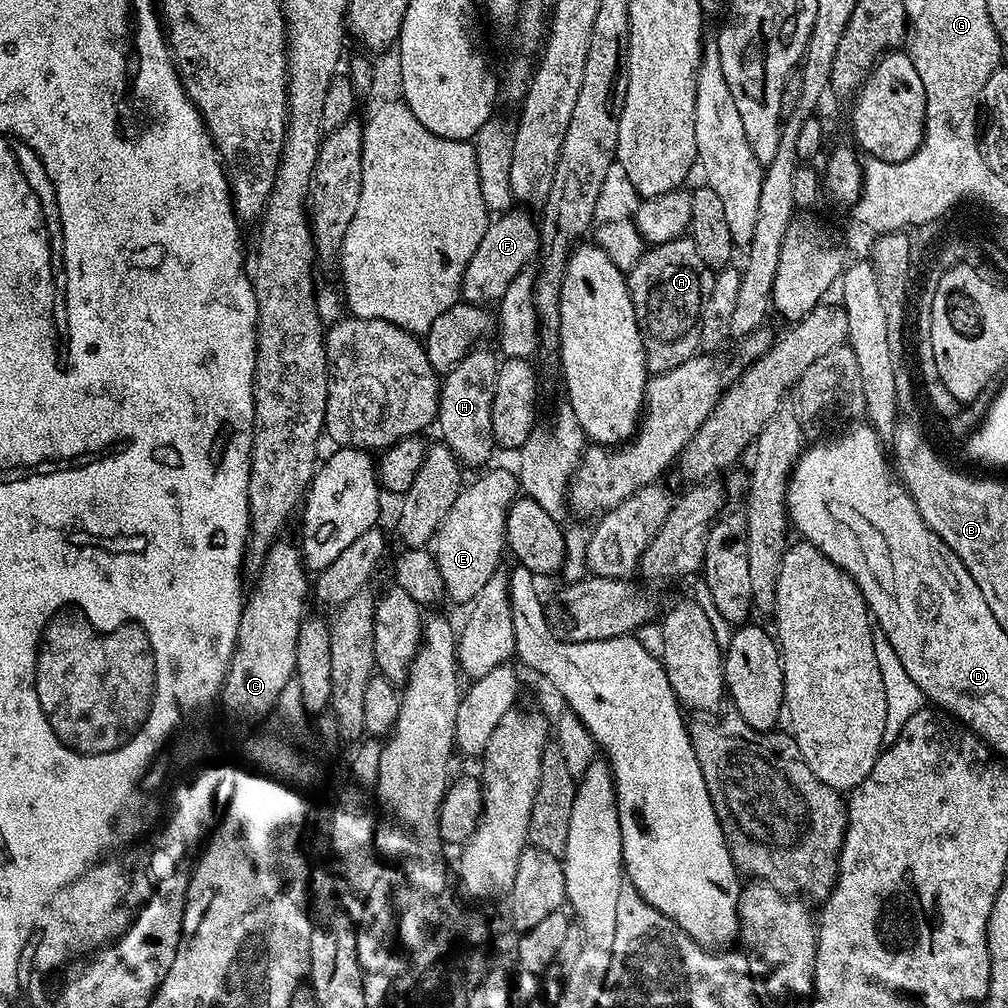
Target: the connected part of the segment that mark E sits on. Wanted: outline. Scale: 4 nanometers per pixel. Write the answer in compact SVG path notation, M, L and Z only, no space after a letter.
M491 468L484 470L489 472L481 471L481 476L473 484L465 483L461 487L458 498L454 498L454 506L450 506L430 545L440 580L444 583L445 597L461 606L471 602L501 567L500 555L506 552L505 520L509 506L518 499L517 473Z

